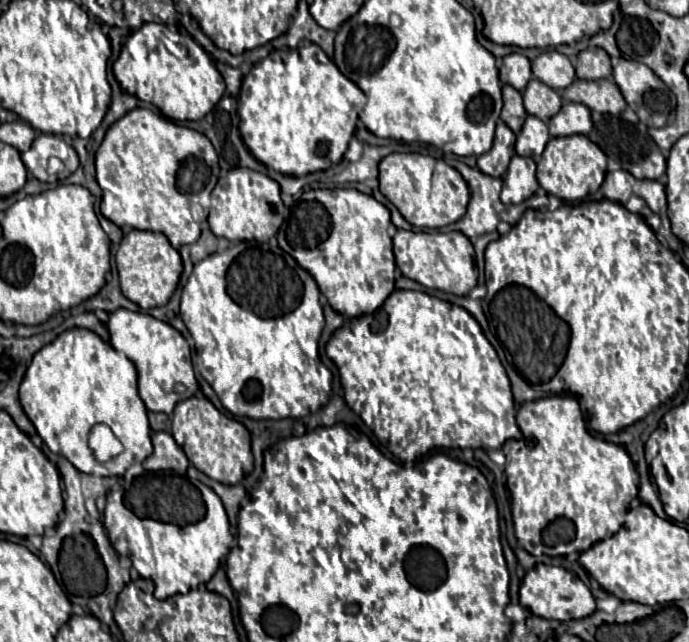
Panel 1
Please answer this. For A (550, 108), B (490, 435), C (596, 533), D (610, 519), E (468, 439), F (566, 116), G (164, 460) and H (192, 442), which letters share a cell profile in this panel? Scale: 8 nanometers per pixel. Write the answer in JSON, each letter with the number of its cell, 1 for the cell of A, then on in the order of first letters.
{"A":1,"B":2,"C":3,"D":3,"E":2,"F":4,"G":5,"H":6}

